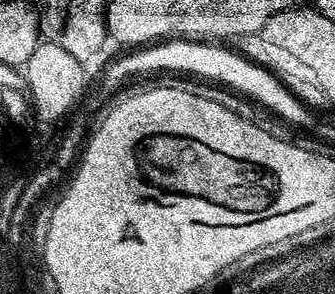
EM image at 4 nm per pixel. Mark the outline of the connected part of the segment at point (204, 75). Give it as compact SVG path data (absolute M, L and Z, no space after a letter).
M171 38L142 48L139 51L111 62L109 86L125 86L127 78L135 74L174 73L212 82L232 91L237 91L257 100L261 105L273 110L279 117L295 126L309 126L314 114L306 103L294 94L269 68L254 63L234 49L223 48L221 44L203 40Z

